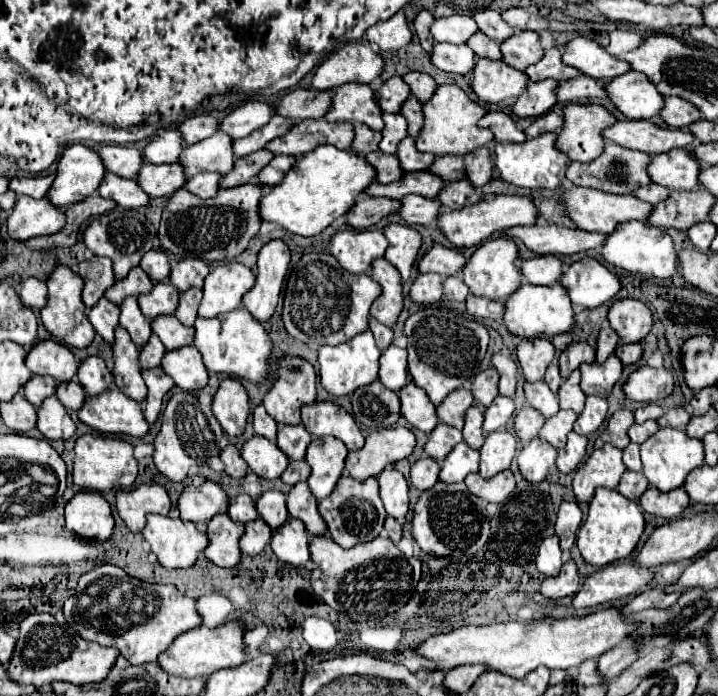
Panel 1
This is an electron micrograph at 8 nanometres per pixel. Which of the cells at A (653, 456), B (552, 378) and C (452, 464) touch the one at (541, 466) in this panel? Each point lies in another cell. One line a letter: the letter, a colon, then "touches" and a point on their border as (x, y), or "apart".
A: apart
B: apart
C: apart

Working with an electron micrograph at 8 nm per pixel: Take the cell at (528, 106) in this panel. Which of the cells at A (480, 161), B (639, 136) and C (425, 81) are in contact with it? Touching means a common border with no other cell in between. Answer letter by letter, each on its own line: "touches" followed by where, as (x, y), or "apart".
A: apart
B: apart
C: apart

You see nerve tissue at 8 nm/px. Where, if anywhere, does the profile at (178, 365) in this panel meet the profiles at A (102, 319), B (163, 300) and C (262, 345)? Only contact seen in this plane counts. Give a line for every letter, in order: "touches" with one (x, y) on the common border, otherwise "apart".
A: apart
B: apart
C: touches (201, 358)

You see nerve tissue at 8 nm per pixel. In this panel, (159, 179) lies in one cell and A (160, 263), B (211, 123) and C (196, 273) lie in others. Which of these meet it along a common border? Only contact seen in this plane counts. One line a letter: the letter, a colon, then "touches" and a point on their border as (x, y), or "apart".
A: apart
B: apart
C: apart

